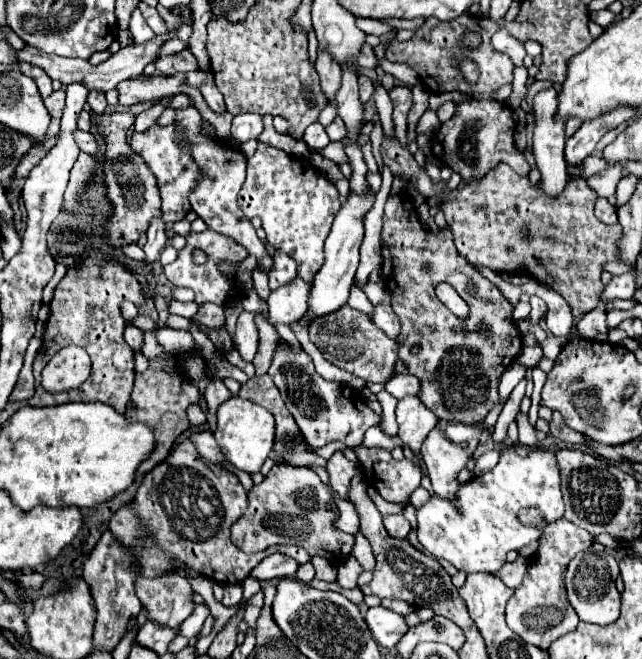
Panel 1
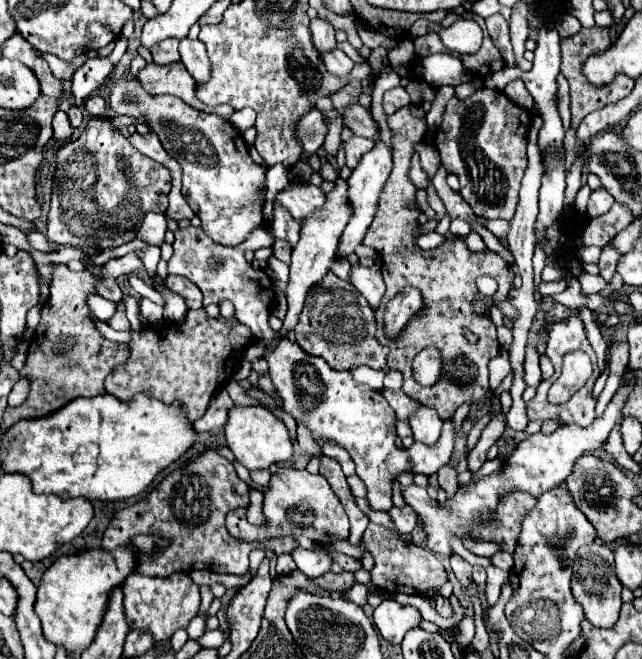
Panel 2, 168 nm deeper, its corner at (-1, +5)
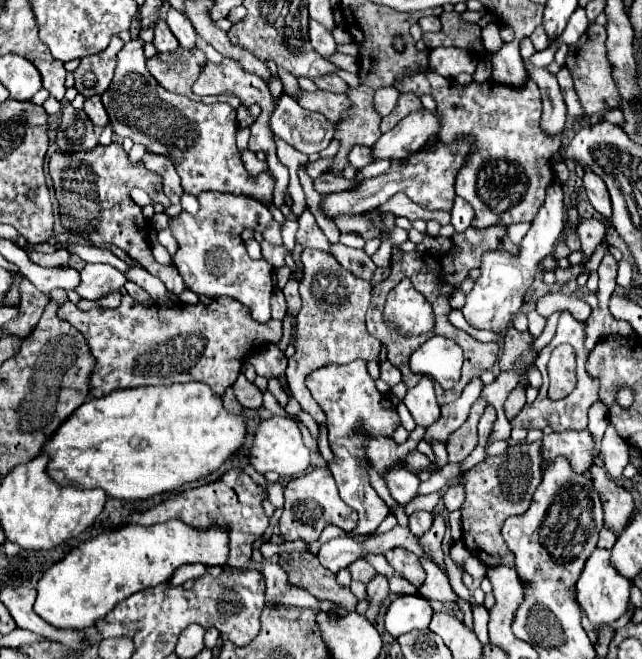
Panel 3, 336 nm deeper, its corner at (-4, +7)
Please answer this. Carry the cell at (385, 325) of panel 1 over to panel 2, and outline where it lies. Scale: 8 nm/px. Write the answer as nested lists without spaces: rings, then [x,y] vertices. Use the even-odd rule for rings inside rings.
[[[353,265],[349,271],[349,281],[353,287],[367,297],[373,309],[377,309],[383,293],[385,293],[385,283],[381,279],[381,269],[377,265],[365,267],[365,265]]]

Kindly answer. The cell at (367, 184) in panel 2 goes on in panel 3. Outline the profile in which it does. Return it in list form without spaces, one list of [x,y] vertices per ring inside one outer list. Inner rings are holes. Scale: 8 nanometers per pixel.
[[[422,109],[420,113],[412,113],[404,117],[394,129],[384,133],[372,145],[372,161],[396,161],[406,159],[410,153],[422,149],[430,135],[438,133],[438,115]]]

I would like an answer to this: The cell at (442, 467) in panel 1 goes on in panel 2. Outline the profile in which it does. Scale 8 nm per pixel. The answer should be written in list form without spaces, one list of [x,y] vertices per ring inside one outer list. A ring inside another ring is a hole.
[[[421,405],[411,417],[409,417],[409,425],[413,429],[413,437],[415,441],[421,441],[421,443],[437,443],[439,435],[441,435],[441,425],[443,421],[439,419],[437,411],[433,407],[427,407],[427,405]]]

